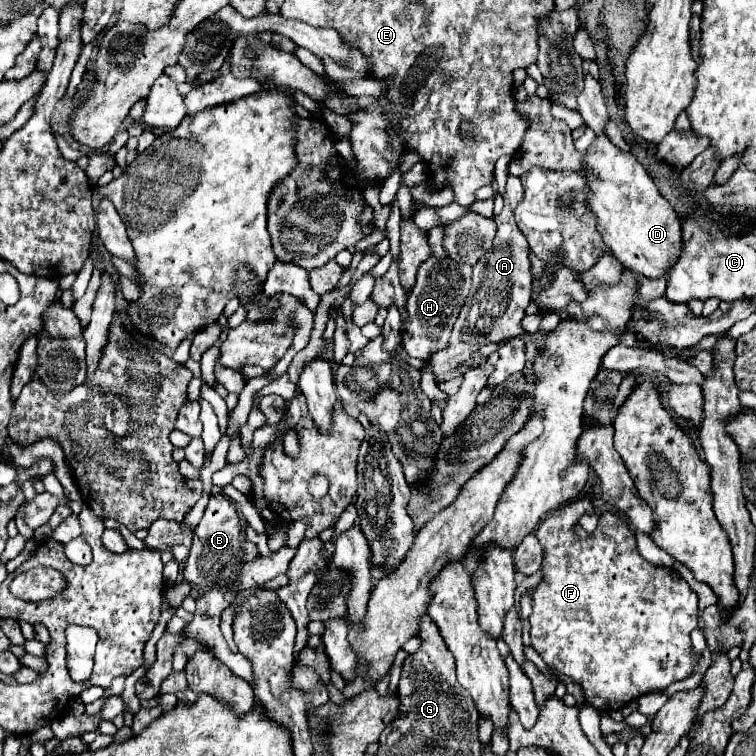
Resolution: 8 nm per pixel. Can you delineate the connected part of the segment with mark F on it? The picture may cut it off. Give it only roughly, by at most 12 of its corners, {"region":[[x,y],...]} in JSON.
{"region":[[587,498],[535,532],[531,646],[601,712],[693,672],[697,594]]}

